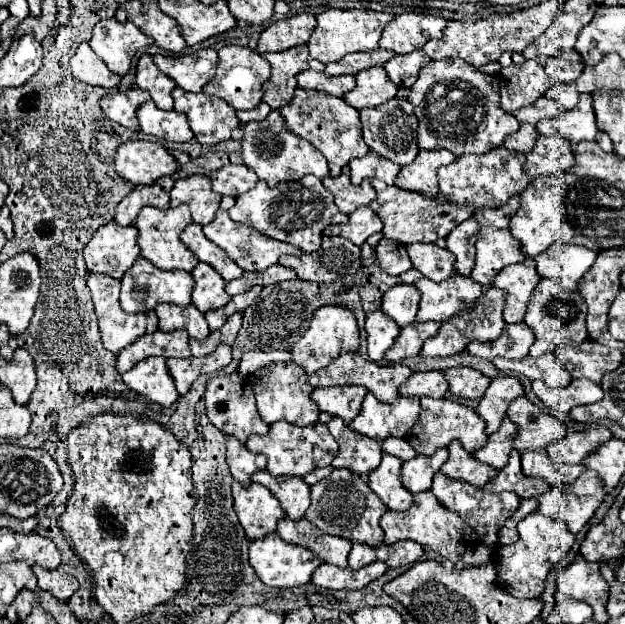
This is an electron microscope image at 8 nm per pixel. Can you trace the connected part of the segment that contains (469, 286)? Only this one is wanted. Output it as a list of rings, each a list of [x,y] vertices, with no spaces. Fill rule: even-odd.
[[[452,274],[444,282],[420,278],[414,284],[422,294],[420,310],[416,314],[418,322],[426,320],[444,322],[464,306],[472,308],[472,302],[482,294],[482,286],[472,278],[464,278],[462,274]]]

